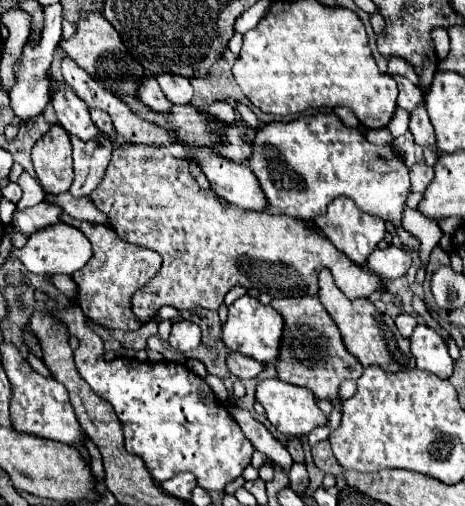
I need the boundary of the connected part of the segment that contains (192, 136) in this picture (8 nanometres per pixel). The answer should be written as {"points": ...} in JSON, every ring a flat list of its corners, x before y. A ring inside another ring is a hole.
{"points":[[121,96,121,100,125,100,125,102,127,102,139,116,143,116,145,120,151,120,151,122,155,122,155,124,161,124,161,126,165,126,165,128,175,130,177,140,183,142,183,144,187,144,187,146,211,146,211,148,215,148,219,154,227,156,227,158,233,160,233,162,243,162,243,160,251,154,251,148,241,140,241,134,243,134,243,132,247,134,247,142,251,140,253,130,251,130,249,126,231,126,231,128,227,128,225,124,221,124,221,122,209,118,209,116,203,116,203,114,201,114,199,110,195,110,191,104,175,106,169,114,159,114,159,112,149,110,149,108,147,108,145,104,141,104,137,98]]}

